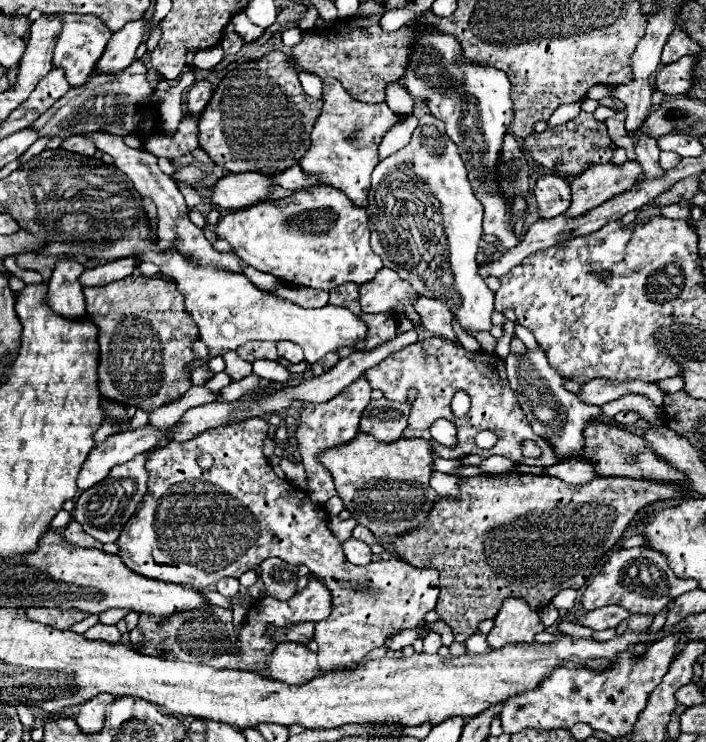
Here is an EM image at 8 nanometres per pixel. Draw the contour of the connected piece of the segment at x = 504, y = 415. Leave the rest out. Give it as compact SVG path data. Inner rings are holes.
M431 337L431 339L425 339L425 341L417 341L415 345L407 345L407 349L401 349L399 353L391 353L391 357L383 359L379 365L367 369L365 373L367 381L371 383L373 389L379 389L383 391L383 395L391 401L407 401L407 393L411 387L415 387L419 391L419 397L411 403L411 411L409 411L409 425L405 427L403 431L403 437L411 439L411 437L421 437L425 441L431 443L431 451L433 455L439 455L439 457L445 457L445 459L461 459L465 455L479 455L479 457L491 457L491 455L501 455L501 457L507 457L511 459L515 465L539 465L539 467L551 467L559 461L555 461L555 449L551 449L551 445L547 445L547 441L543 441L543 437L535 437L523 409L519 407L519 401L515 397L515 393L509 389L509 381L507 381L507 373L505 373L505 363L503 359L499 359L495 353L487 353L487 351L467 351L459 341L455 339L445 339L445 337ZM457 391L465 391L469 397L471 397L471 407L467 411L467 415L463 417L455 417L453 411L451 411L451 399ZM435 419L449 419L451 423L455 423L457 427L457 437L459 437L459 447L455 449L447 449L443 445L439 445L437 441L431 439L429 435L429 427ZM483 429L491 429L497 433L499 441L495 443L495 447L491 449L479 449L475 445L475 435ZM525 439L531 439L535 441L541 449L543 449L543 455L539 459L527 459L521 455L521 443Z

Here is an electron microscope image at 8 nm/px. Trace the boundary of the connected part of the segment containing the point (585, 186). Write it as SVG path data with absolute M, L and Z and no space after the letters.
M627 161L625 165L591 165L579 177L571 181L573 201L565 217L581 217L589 213L603 201L625 193L641 177L641 165L637 161Z

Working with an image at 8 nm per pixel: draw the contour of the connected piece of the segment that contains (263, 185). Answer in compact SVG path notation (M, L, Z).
M229 173L211 185L209 199L217 209L241 209L265 197L271 179L261 173Z

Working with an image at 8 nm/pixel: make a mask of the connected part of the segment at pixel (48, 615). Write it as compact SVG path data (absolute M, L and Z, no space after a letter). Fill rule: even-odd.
M27 609L27 617L31 621L37 621L37 623L43 623L43 625L51 625L55 629L69 629L73 623L79 623L87 617L87 613L81 613L81 611L61 611L61 609Z

